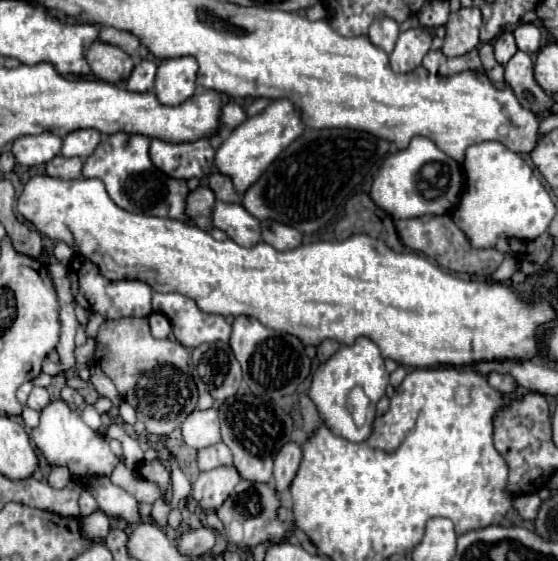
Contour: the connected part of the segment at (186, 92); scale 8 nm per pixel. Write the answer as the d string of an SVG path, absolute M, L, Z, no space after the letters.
M190 56L170 58L160 62L154 80L154 94L166 106L178 106L186 102L196 90L198 62Z

